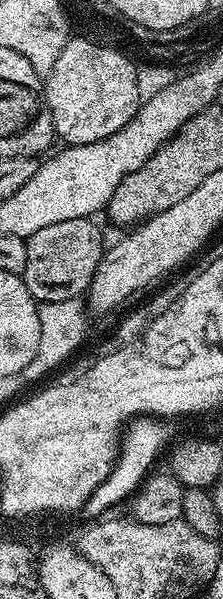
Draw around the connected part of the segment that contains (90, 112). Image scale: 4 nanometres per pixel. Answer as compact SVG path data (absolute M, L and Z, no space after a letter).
M81 35L70 36L68 42L59 51L59 59L55 59L55 67L44 78L45 104L49 106L49 114L53 120L53 131L58 138L62 137L65 145L86 145L87 143L99 143L115 131L119 131L131 119L137 116L137 110L141 108L143 92L142 82L133 75L133 69L126 61L118 57L117 53L110 53L106 49L96 49L93 45L85 44Z

